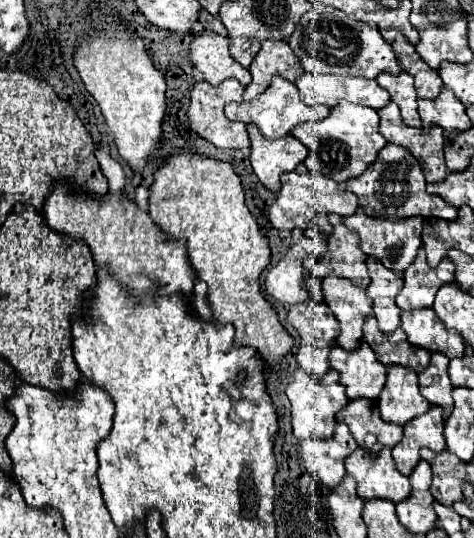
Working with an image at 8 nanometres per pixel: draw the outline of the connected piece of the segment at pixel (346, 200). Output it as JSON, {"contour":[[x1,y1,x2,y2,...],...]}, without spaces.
{"contour":[[286,172,280,176,282,180,282,188,278,192,276,202,270,208,270,224,276,230,306,230,306,228,318,228,318,220,320,216,328,216,328,214,340,214,340,216,350,216,358,210,358,198,344,190,338,182,330,180,328,176,316,172,306,172,306,174,298,174,298,172]]}

